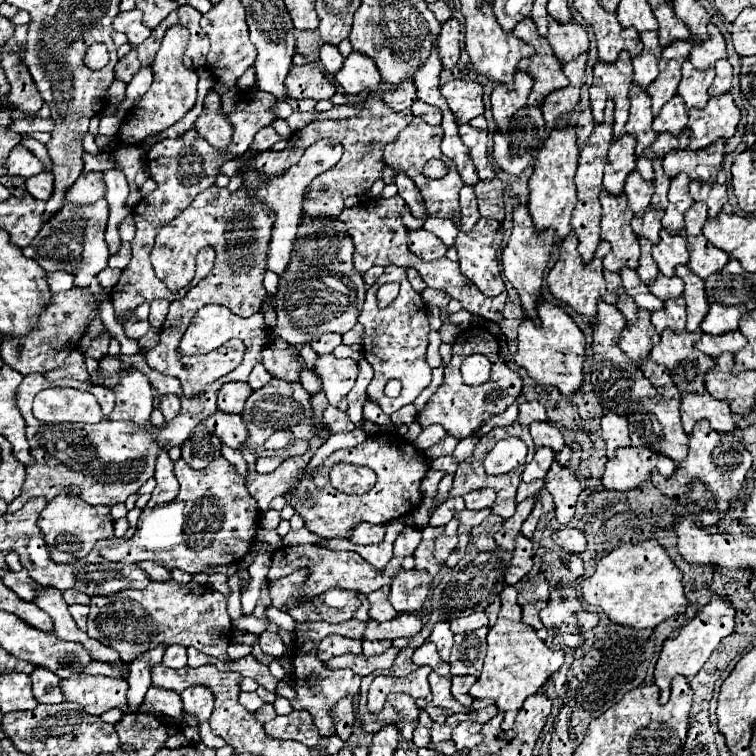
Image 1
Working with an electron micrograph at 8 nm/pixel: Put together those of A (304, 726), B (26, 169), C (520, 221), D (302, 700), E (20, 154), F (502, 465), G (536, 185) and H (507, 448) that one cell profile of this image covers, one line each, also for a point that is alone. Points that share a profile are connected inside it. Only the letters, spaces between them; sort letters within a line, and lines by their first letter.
A
B E
C
D
F H
G

